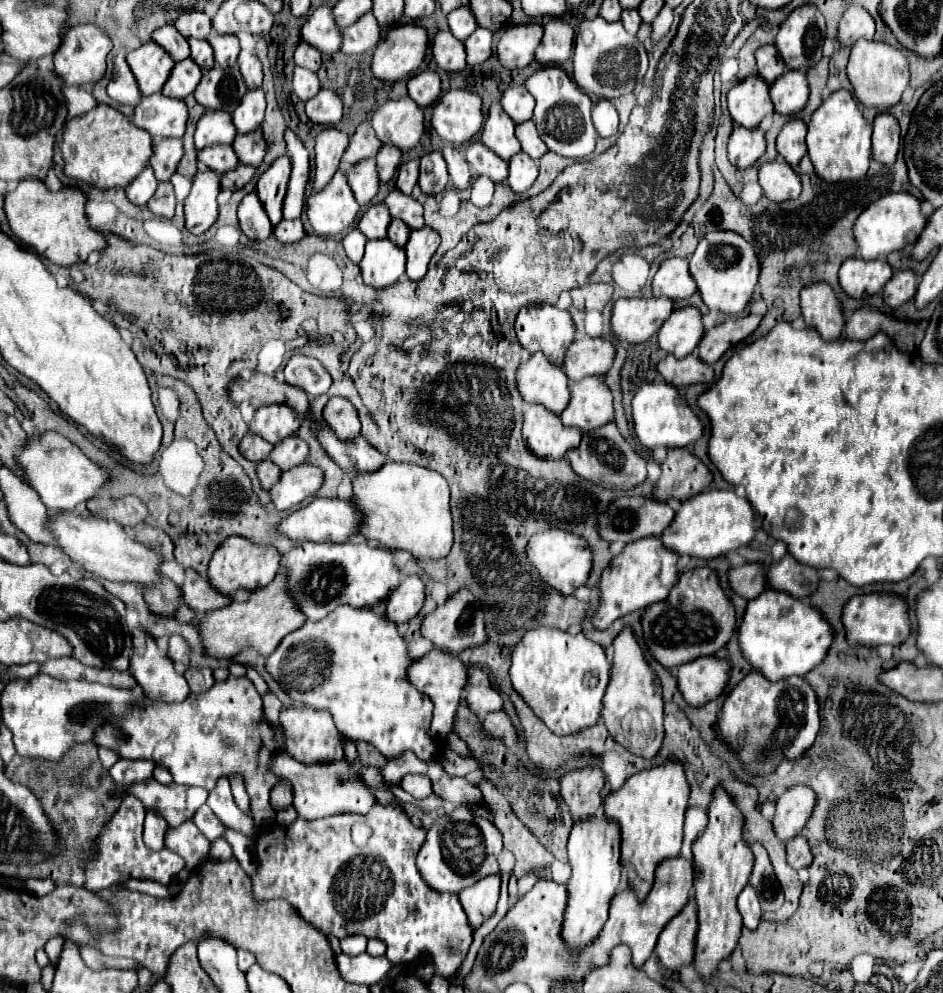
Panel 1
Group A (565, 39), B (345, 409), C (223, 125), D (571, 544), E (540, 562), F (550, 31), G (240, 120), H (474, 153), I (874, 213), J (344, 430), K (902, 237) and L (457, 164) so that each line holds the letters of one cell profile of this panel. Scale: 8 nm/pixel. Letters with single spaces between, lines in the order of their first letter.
A F
B J
C
D E
G
H
I K
L

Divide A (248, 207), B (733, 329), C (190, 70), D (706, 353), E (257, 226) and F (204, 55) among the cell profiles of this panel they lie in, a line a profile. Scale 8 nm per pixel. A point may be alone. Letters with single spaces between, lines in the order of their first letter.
A E
B D
C
F

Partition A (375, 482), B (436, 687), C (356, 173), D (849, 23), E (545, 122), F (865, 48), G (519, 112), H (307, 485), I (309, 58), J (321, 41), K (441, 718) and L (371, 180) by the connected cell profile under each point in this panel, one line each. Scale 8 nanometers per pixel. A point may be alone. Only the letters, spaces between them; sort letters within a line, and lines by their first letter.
A
B K
C L
D
E
F
G
H
I
J

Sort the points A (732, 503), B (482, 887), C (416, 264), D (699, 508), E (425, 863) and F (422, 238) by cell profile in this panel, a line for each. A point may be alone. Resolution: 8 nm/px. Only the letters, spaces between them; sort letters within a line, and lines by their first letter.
A D
B
C F
E

